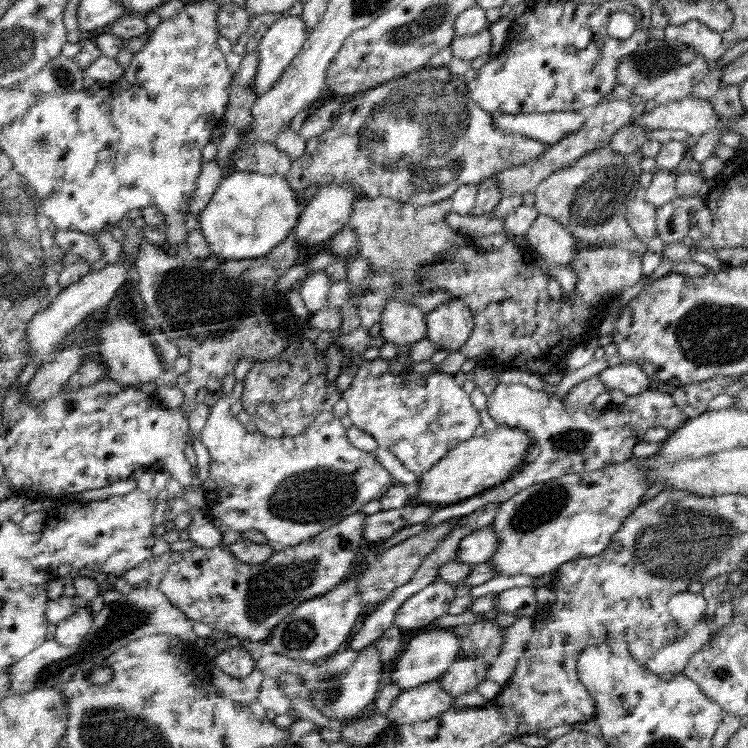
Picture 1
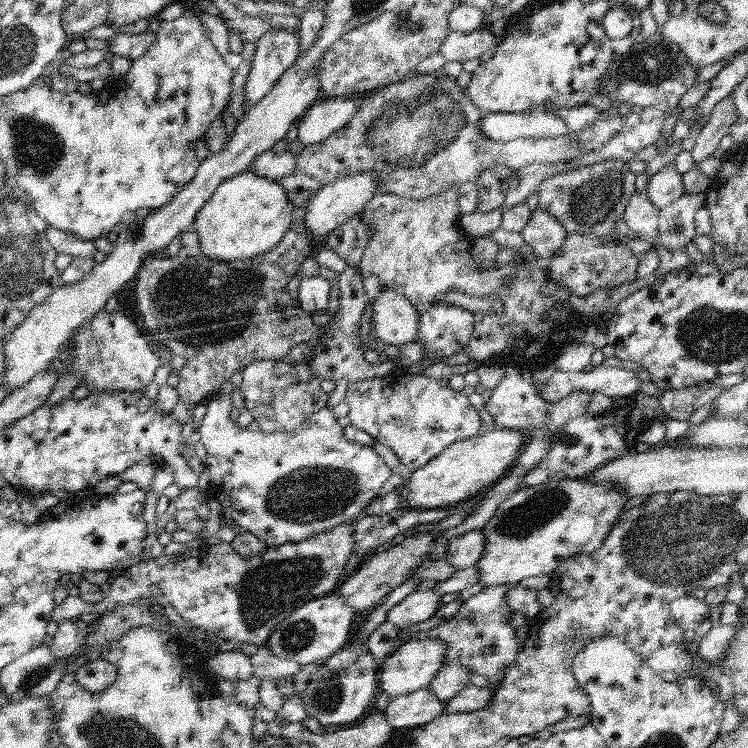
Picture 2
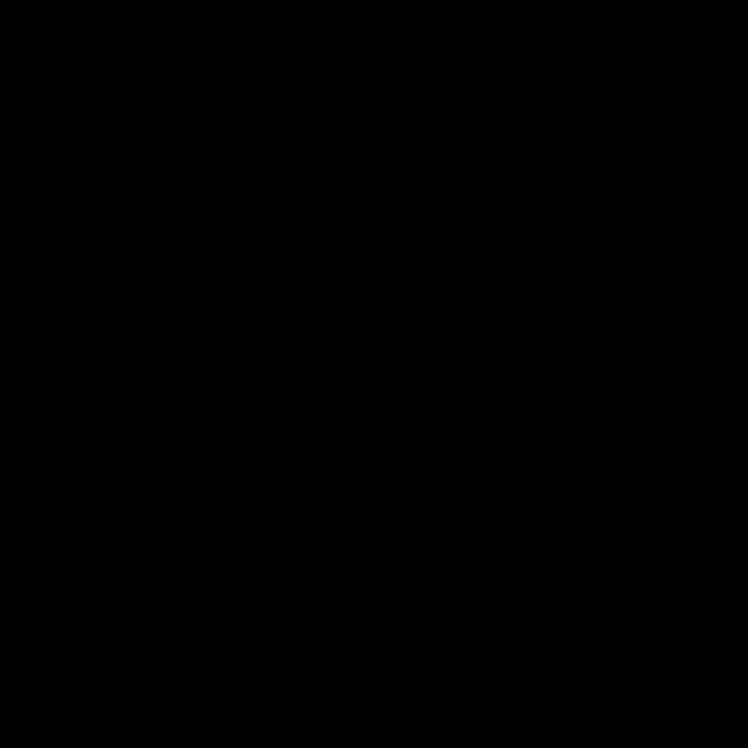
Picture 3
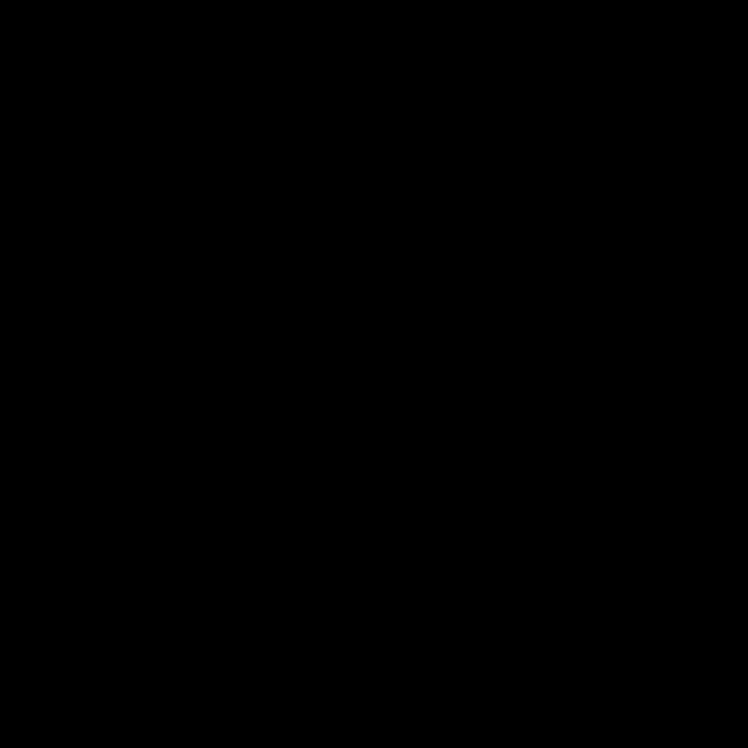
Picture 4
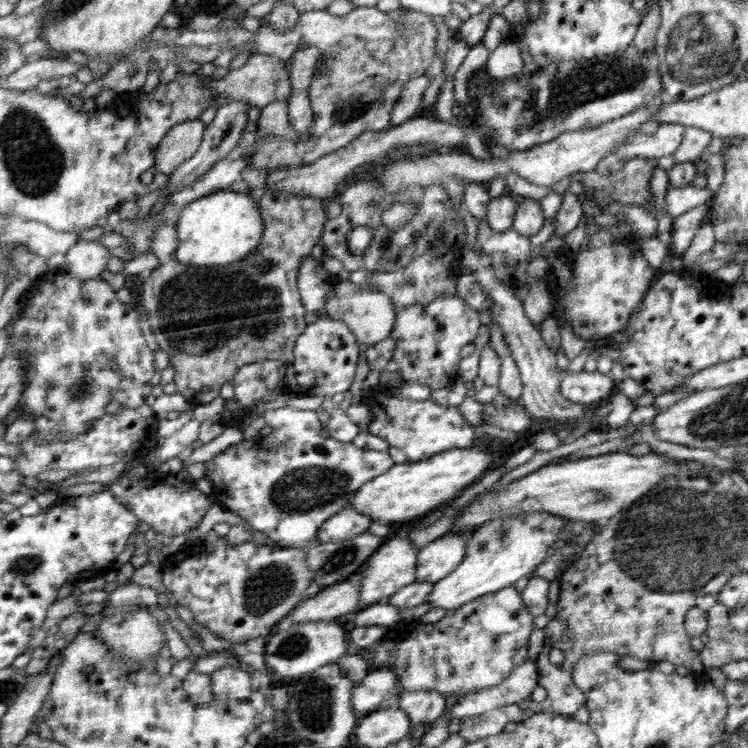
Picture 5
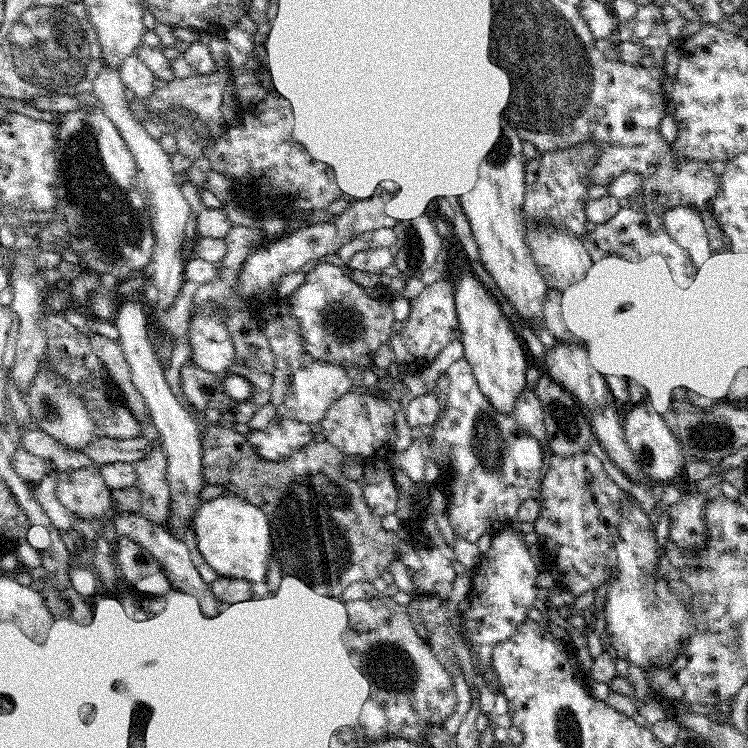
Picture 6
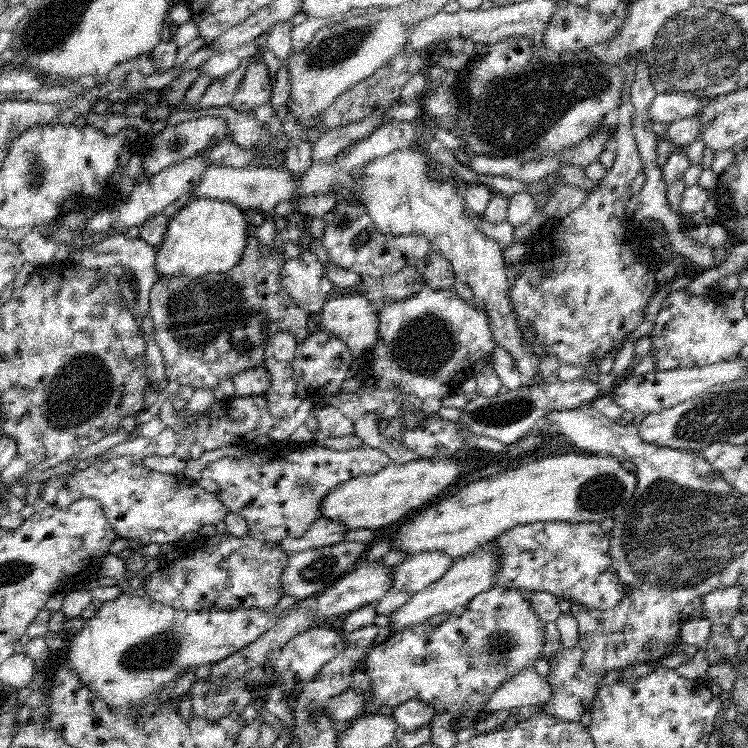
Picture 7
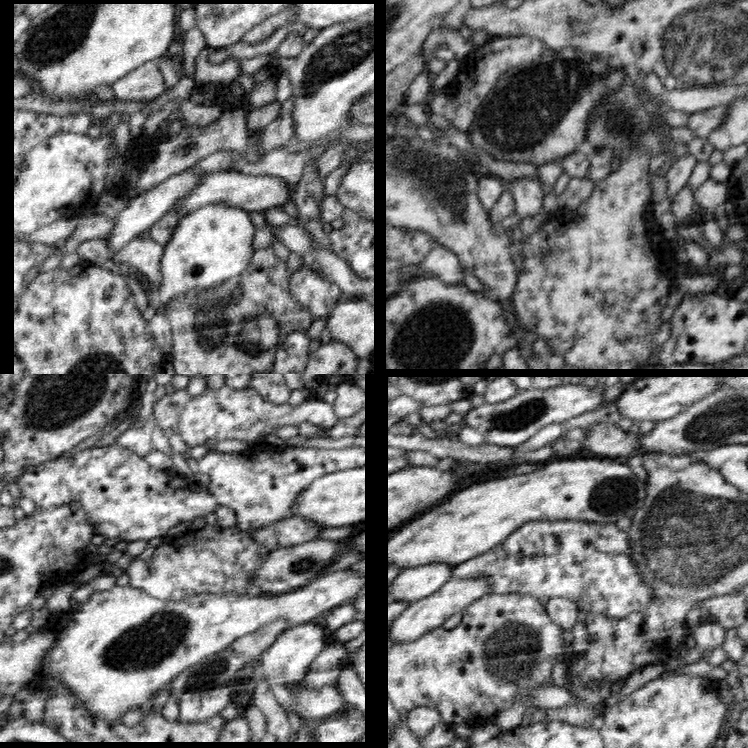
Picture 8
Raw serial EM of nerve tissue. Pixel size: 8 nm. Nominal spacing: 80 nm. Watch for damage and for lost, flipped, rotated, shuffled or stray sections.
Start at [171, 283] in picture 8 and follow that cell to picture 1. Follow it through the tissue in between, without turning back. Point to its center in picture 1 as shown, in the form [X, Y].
[251, 214]

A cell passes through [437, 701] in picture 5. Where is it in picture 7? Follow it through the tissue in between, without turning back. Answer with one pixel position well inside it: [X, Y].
[413, 715]

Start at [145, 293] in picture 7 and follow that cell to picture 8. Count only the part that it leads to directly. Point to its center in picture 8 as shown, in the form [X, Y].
[145, 255]

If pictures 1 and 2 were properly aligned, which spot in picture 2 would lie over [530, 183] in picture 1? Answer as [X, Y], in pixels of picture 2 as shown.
[530, 183]

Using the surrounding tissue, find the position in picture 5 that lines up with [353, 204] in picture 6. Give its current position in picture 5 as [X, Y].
[544, 352]

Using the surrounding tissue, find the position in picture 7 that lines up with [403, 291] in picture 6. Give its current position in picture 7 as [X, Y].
[457, 403]

